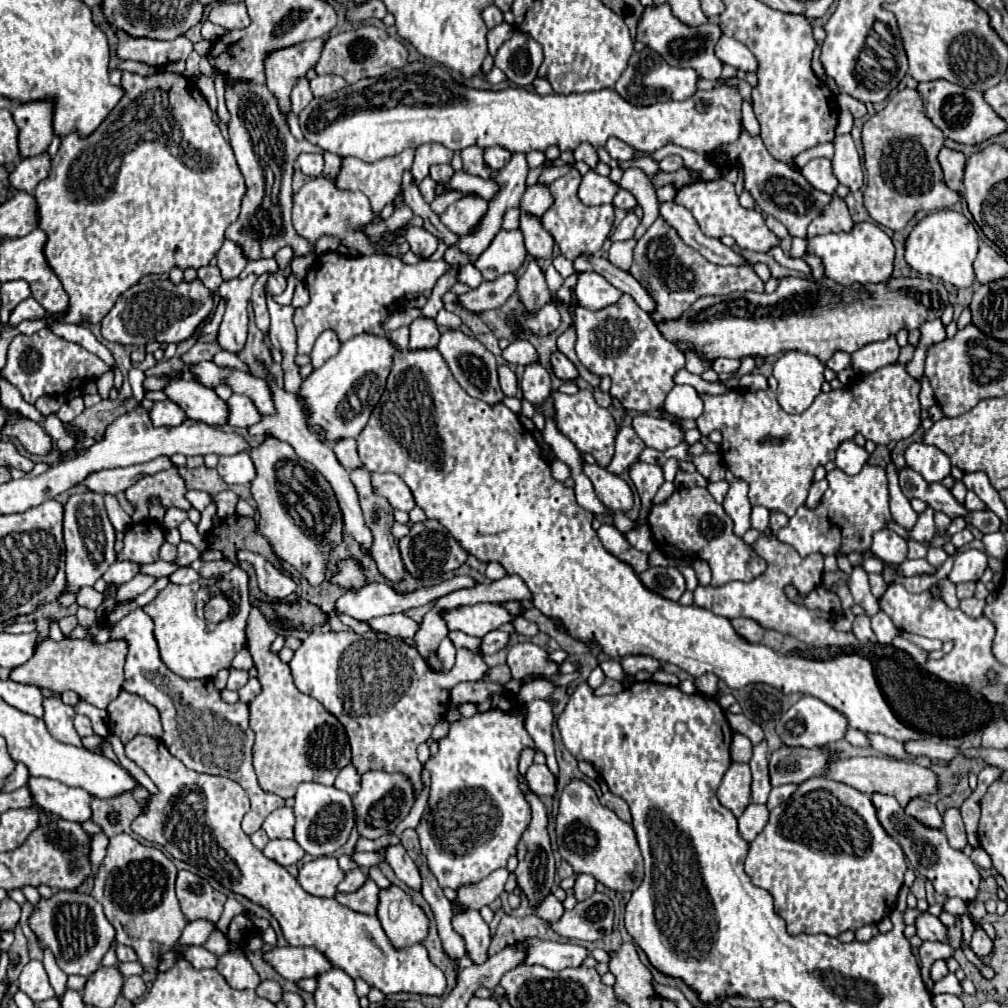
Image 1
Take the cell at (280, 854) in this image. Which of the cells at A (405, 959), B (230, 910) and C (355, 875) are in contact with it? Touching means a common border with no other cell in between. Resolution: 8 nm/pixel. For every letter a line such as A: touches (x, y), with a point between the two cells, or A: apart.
A: touches (272, 859)
B: apart
C: apart

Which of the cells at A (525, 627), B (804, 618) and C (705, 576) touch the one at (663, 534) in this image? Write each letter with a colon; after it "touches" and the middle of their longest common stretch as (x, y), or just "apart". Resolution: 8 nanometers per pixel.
A: apart
B: touches (750, 579)
C: touches (707, 565)

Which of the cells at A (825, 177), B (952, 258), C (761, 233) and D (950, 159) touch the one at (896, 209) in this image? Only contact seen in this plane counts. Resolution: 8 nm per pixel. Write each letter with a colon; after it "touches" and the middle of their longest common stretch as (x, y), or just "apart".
A: apart
B: touches (938, 209)
C: apart
D: touches (942, 174)

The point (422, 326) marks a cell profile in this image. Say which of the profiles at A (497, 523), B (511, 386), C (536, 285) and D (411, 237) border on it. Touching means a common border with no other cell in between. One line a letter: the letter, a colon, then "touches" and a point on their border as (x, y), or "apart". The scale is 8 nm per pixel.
A: touches (422, 347)
B: apart
C: apart
D: apart

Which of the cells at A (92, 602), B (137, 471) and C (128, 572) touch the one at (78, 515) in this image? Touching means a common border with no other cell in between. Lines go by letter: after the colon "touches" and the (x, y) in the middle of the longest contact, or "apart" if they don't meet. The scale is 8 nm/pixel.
A: touches (80, 589)
B: touches (96, 492)
C: touches (108, 567)

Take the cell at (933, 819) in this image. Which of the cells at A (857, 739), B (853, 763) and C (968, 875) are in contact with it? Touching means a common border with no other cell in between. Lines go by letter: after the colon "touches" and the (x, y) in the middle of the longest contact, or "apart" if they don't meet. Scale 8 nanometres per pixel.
A: apart
B: touches (913, 798)
C: touches (919, 820)

